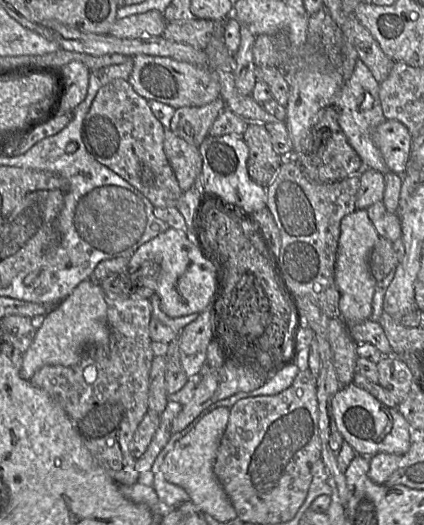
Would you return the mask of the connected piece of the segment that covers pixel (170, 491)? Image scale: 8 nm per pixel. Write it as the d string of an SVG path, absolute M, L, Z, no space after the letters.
M198 418L181 432L172 434L168 443L159 453L152 466L152 471L154 473L153 488L165 508L176 508L190 499L184 488L172 484L165 479L161 468L167 454L174 448L176 442L191 430L196 425L197 421Z

